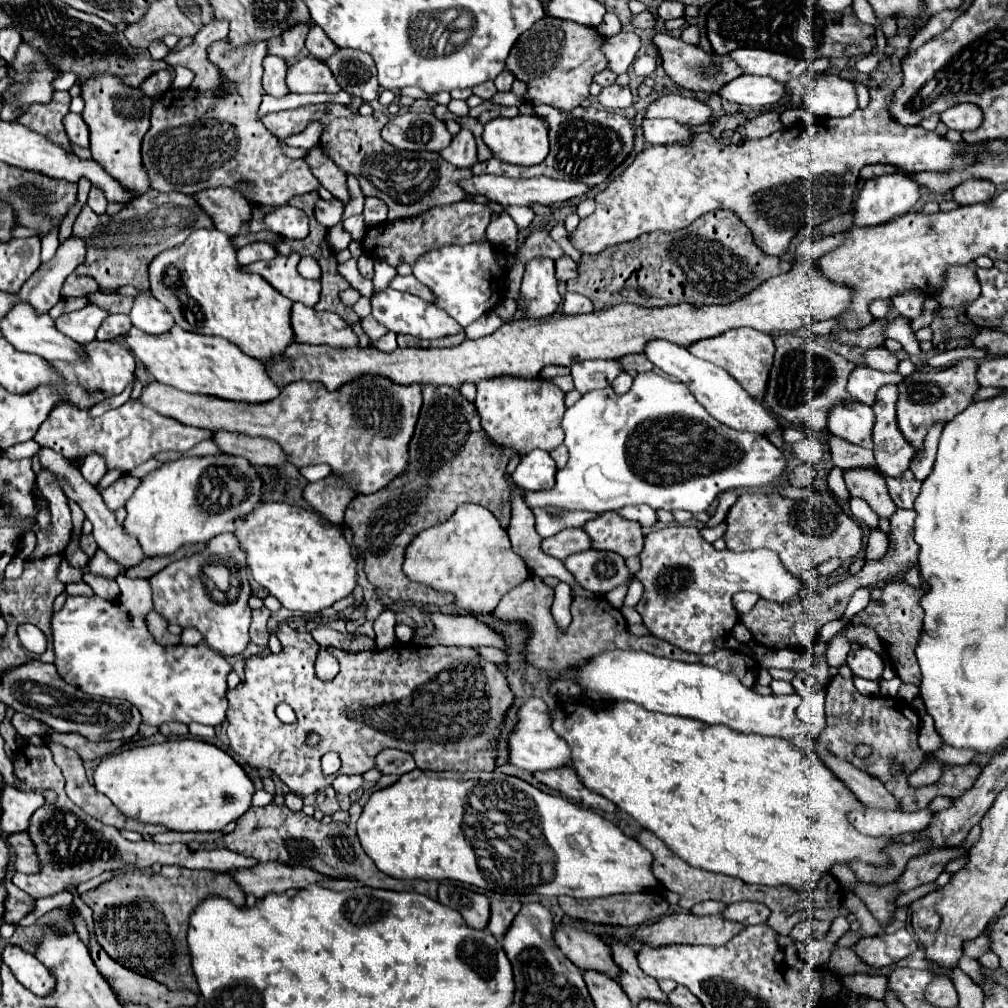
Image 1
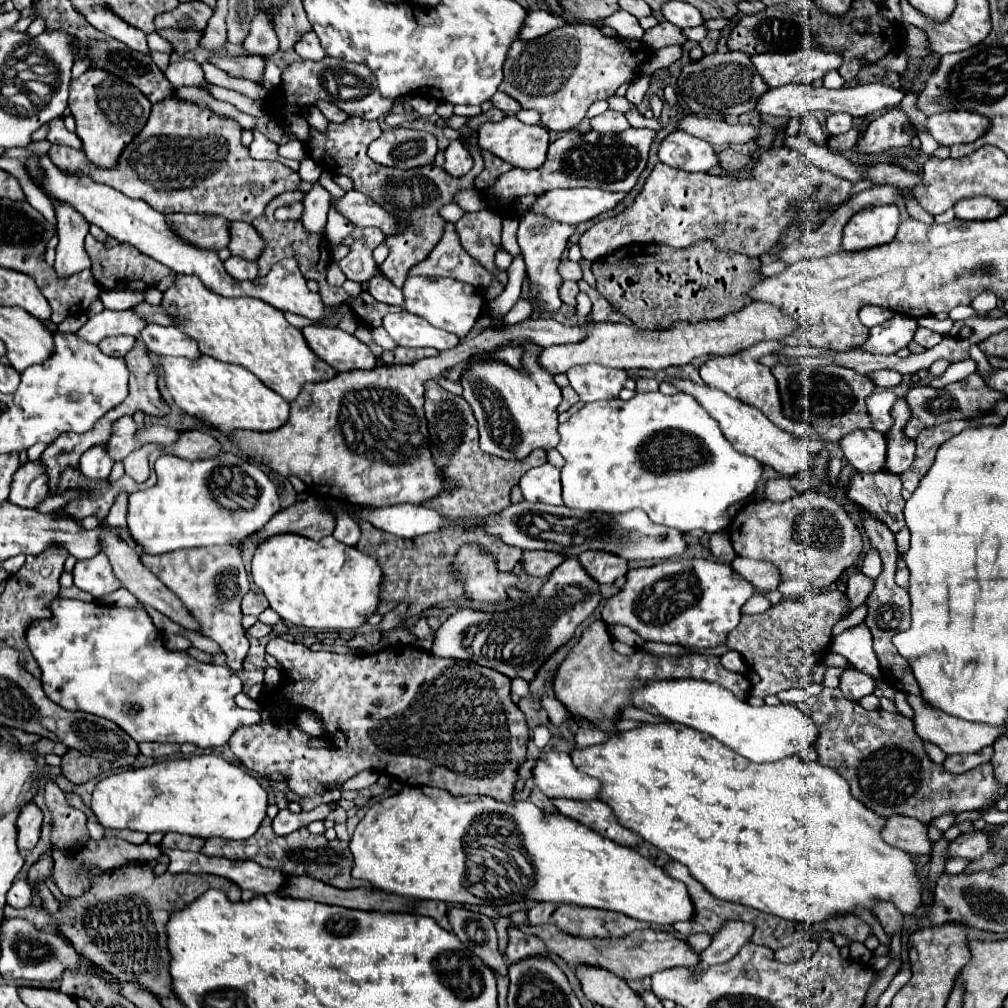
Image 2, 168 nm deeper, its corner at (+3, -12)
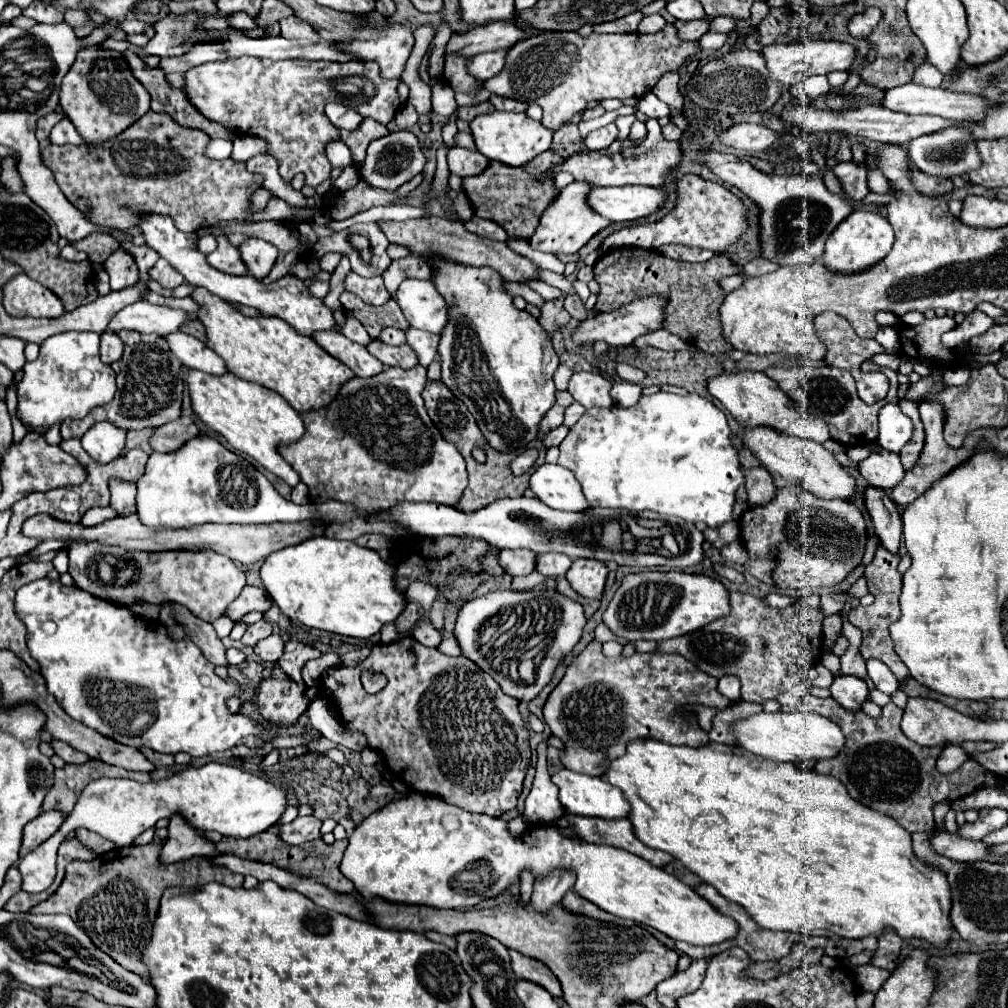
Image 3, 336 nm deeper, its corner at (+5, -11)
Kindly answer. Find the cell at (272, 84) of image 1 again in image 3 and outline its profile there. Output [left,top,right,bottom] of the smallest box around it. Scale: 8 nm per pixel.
[161,42,227,72]

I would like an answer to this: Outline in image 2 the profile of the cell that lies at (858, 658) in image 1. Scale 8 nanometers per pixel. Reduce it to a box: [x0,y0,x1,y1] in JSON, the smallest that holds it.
[839,669,875,701]

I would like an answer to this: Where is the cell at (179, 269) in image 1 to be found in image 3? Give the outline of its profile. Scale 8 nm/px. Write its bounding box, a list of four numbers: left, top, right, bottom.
[189,288,355,412]

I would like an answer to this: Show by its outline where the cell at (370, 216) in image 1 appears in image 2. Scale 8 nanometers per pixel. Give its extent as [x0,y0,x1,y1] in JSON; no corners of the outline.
[339,227,385,283]

